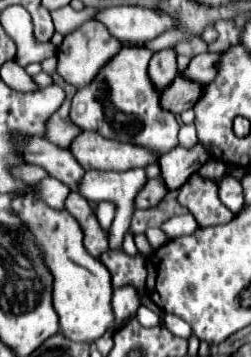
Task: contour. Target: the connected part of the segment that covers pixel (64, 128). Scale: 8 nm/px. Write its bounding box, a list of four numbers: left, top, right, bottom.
[47,92,81,148]

